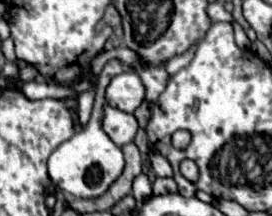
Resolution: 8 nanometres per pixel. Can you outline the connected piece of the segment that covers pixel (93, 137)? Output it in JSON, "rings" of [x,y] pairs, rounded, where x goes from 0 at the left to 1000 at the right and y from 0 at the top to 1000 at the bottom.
{"rings":[[[408,273],[386,319],[364,343],[364,375],[353,412],[349,463],[335,523],[335,551],[320,569],[313,597],[283,606],[261,644],[246,644],[239,662],[224,662],[180,727],[180,829],[195,838],[195,856],[268,912],[290,912],[290,921],[342,921],[342,912],[364,912],[379,903],[408,847],[430,838],[430,819],[445,810],[452,773],[460,773],[460,745],[452,745],[452,708],[445,708],[445,681],[430,681],[401,634],[393,616],[379,606],[364,551],[379,532],[379,495],[390,486],[386,417],[408,375],[415,347],[460,329],[474,310],[460,310],[438,273]]]}

